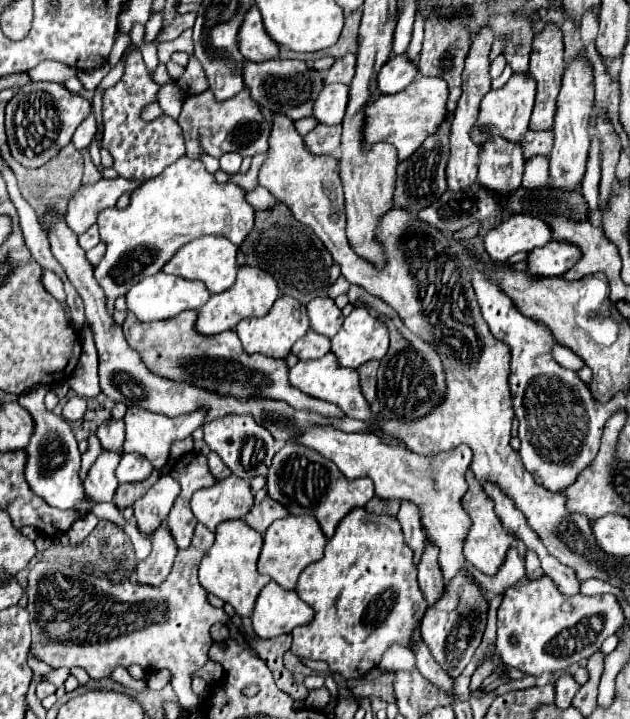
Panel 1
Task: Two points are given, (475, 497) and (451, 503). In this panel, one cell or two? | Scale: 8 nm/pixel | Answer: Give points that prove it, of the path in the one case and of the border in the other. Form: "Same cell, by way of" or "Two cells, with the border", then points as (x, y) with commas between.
Two cells, with the border (468, 562), (464, 554), (464, 544), (472, 521), (469, 514), (463, 509), (462, 498), (468, 491), (465, 473), (469, 470)

